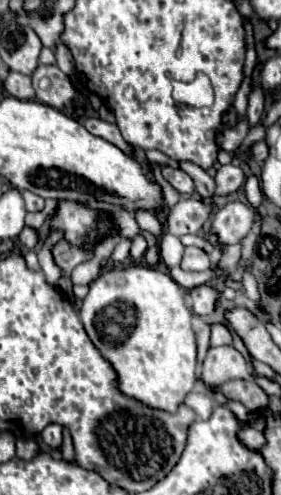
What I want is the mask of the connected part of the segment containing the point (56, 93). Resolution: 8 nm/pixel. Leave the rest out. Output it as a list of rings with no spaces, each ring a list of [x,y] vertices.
[[[40,64],[32,74],[32,84],[36,90],[36,98],[58,110],[68,108],[76,96],[74,86],[58,66]]]

